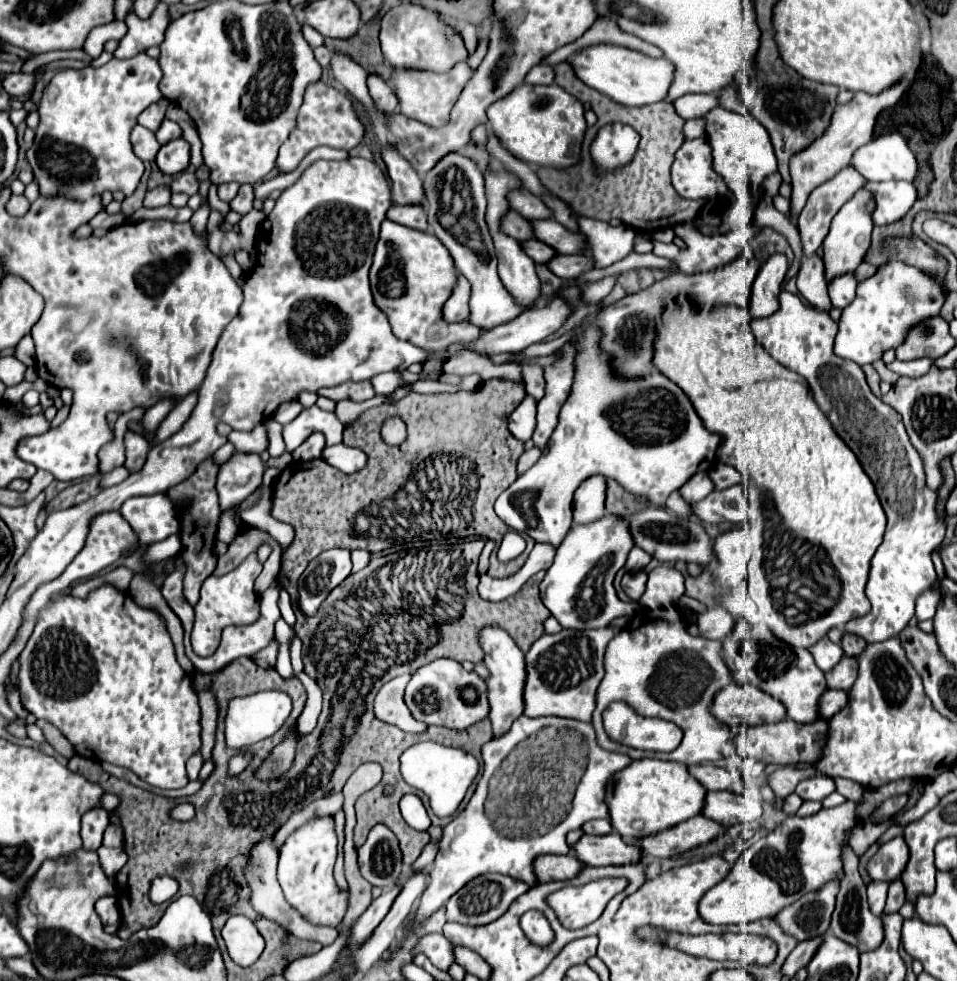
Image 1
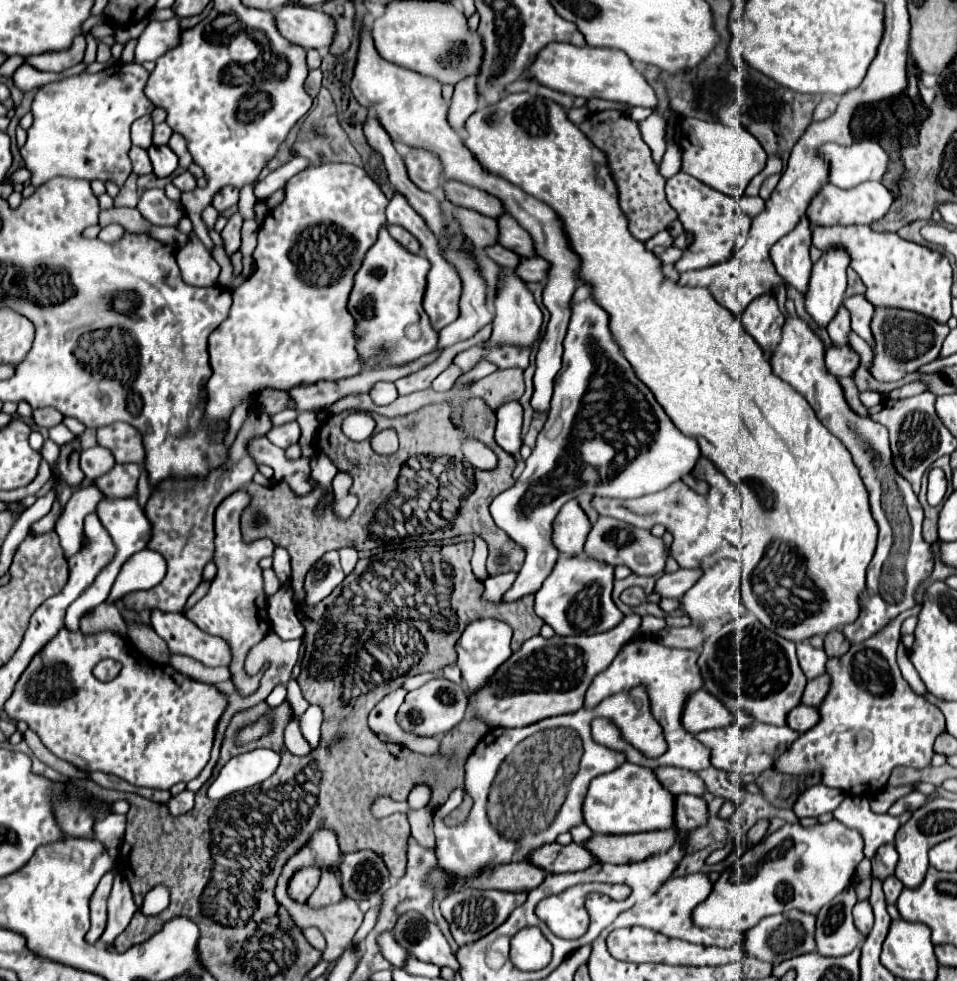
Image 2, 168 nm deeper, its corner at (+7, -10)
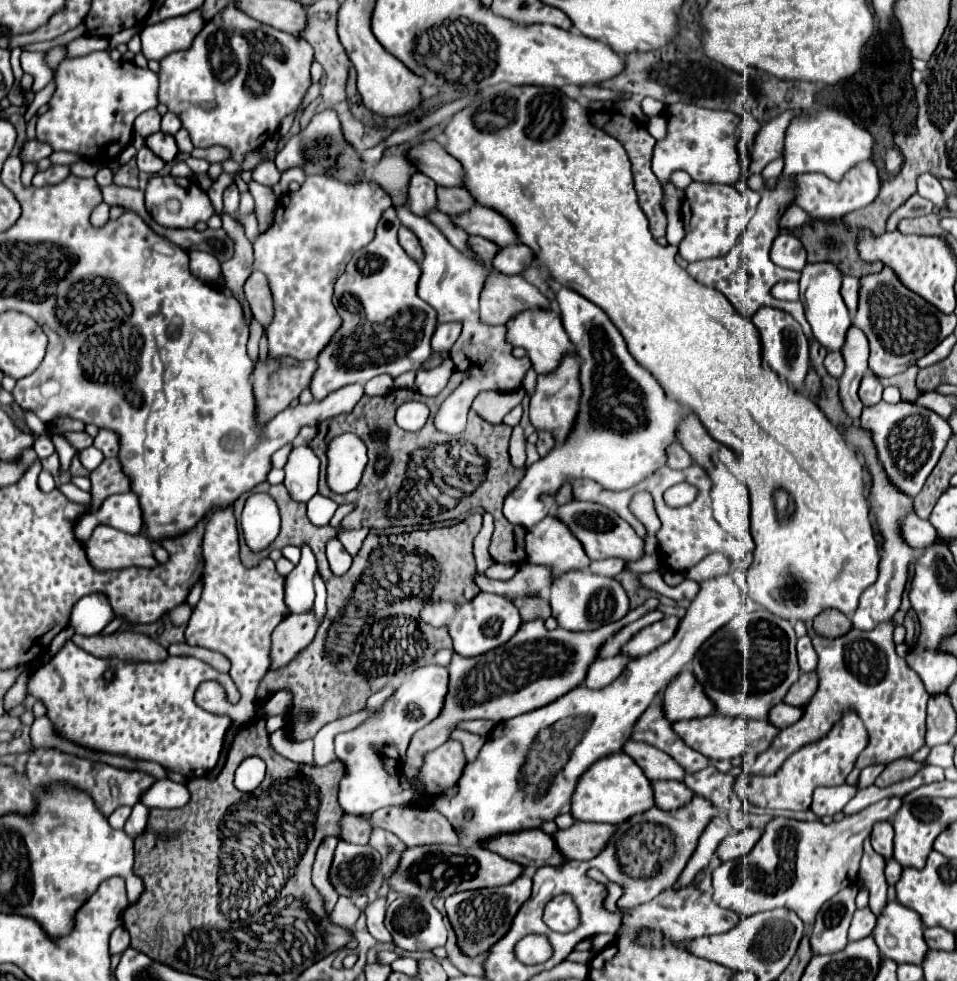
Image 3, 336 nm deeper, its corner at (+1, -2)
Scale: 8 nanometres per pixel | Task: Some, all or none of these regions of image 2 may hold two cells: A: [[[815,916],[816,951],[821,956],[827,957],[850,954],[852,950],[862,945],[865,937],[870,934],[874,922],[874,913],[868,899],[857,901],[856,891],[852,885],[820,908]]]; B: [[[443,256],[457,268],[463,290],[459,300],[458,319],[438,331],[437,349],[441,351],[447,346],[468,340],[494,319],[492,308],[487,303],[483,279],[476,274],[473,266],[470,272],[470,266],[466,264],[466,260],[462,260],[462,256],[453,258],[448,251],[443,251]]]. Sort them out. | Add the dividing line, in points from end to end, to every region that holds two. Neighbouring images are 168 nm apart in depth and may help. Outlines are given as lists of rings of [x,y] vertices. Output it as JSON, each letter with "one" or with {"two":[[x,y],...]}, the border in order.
{"A":{"two":[[857,901],[851,909],[851,915],[854,926],[865,936]]},"B":"one"}

